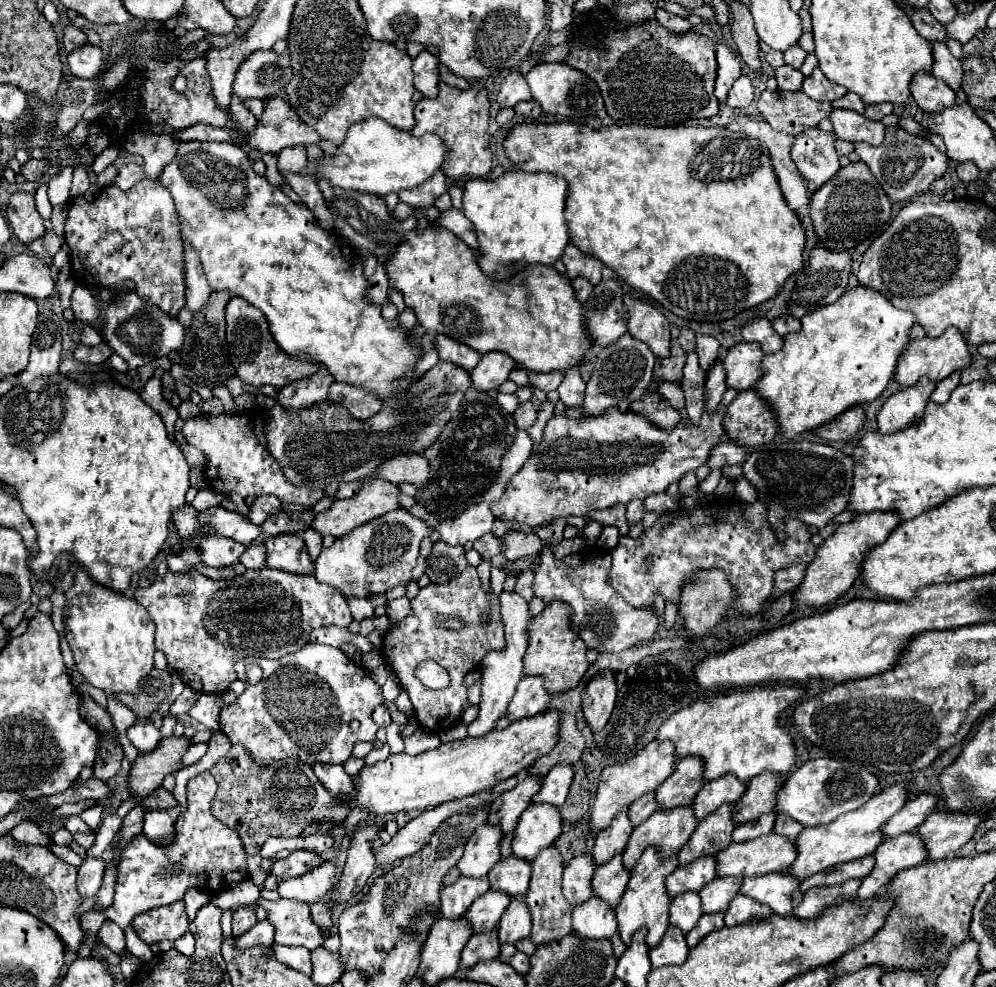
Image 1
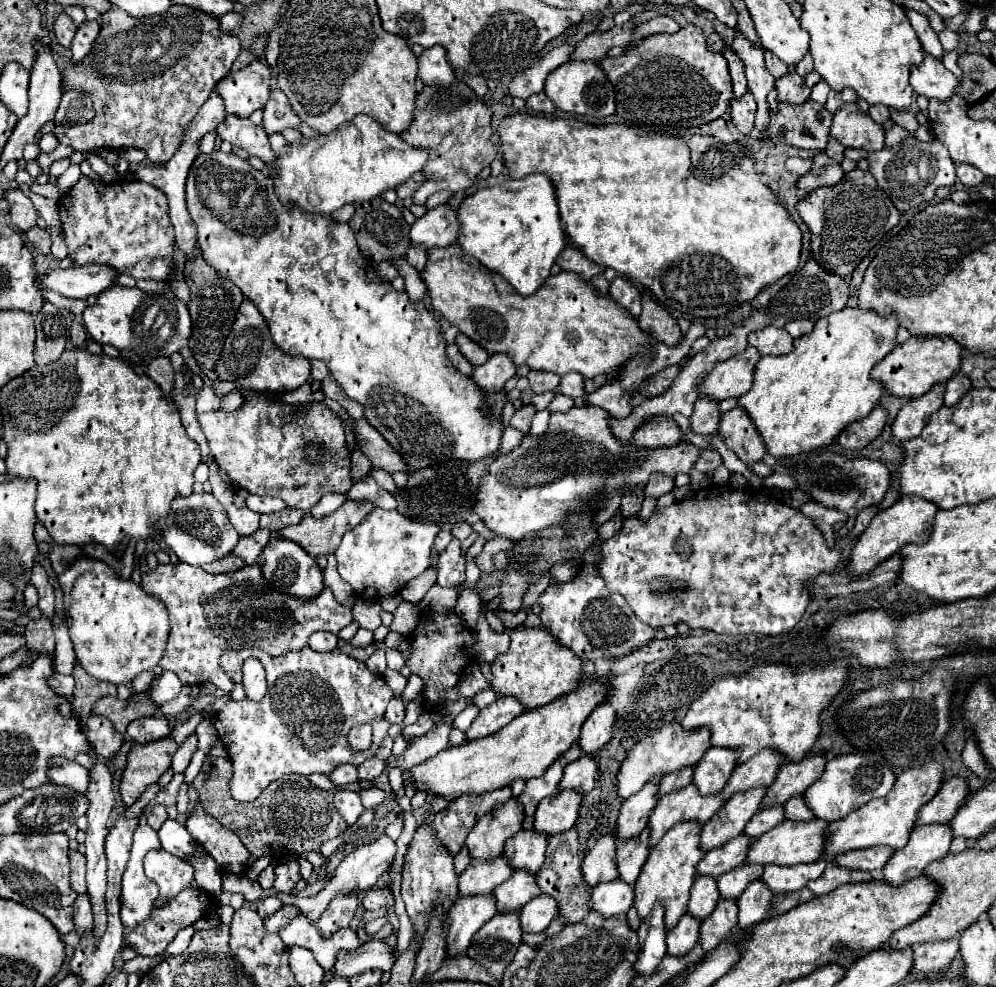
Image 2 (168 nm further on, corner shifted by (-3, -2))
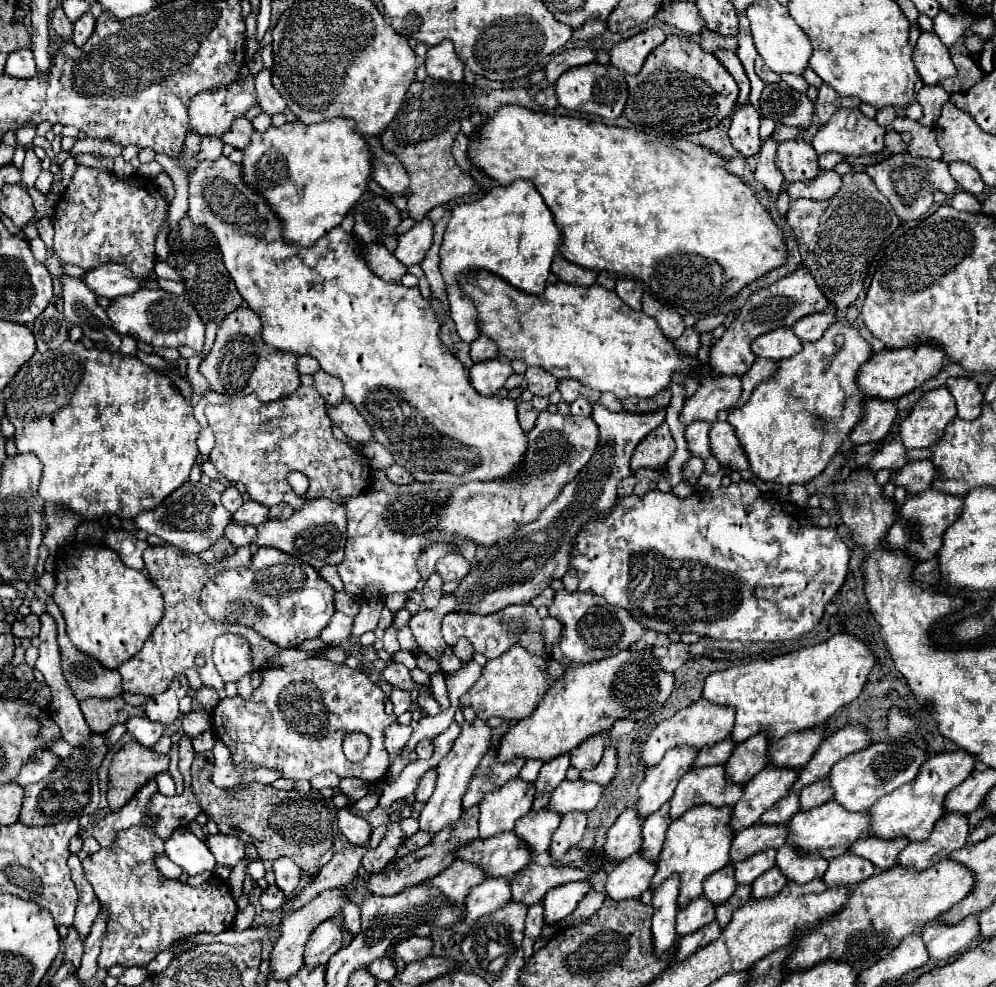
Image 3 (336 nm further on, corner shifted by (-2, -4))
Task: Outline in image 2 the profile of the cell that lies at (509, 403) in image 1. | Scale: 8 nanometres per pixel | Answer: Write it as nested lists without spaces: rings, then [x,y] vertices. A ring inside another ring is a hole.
[[[548,391],[548,393],[542,393],[542,395],[532,395],[532,405],[542,411],[550,405],[550,401],[556,397],[556,391]]]

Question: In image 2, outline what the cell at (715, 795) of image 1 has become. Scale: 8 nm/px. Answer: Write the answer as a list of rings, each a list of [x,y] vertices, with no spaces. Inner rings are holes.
[[[760,751],[760,755],[754,755],[752,759],[734,769],[726,789],[722,791],[722,797],[730,799],[730,795],[738,791],[772,785],[772,779],[776,779],[776,771],[780,769],[782,763],[784,759],[780,759],[776,751]]]

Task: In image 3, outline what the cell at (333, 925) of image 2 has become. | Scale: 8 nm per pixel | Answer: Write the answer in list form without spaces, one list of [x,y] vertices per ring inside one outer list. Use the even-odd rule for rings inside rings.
[[[327,919],[323,921],[315,933],[311,933],[305,949],[305,963],[309,969],[315,965],[325,965],[329,957],[341,949],[343,943],[343,931],[341,931],[341,921],[337,919]]]

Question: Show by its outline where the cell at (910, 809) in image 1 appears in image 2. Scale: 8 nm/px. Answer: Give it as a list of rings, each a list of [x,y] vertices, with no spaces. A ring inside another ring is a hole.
[[[952,777],[952,779],[944,781],[936,799],[928,801],[920,809],[916,825],[948,823],[948,819],[952,819],[952,815],[956,815],[956,811],[966,803],[968,795],[970,795],[970,789],[968,789],[968,781],[964,777]]]

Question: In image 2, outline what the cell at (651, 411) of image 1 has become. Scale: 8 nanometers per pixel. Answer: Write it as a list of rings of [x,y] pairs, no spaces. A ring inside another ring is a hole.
[[[654,417],[634,433],[636,447],[674,447],[682,439],[684,431],[672,417]]]

